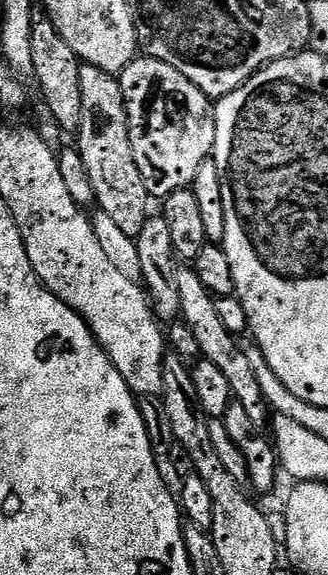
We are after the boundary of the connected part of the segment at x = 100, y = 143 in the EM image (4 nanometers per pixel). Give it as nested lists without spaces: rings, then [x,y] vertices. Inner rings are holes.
[[[80,64],[80,99],[82,107],[76,126],[76,148],[88,167],[88,179],[92,179],[92,191],[97,208],[106,212],[106,217],[130,239],[137,239],[148,216],[146,204],[152,201],[136,167],[130,142],[130,120],[126,114],[126,94],[118,86],[119,78],[113,73],[100,71],[95,65]]]

